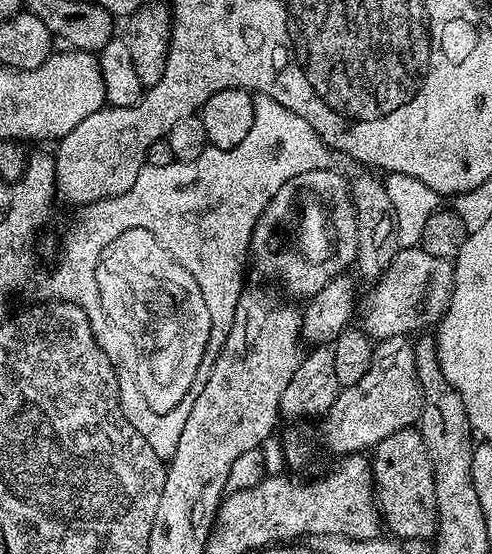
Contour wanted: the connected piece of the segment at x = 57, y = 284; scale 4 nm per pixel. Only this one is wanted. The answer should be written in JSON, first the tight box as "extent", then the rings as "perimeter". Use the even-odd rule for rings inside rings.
{"extent":[42,95,360,462],"perimeter":[[[259,95],[254,102],[258,106],[258,124],[253,122],[254,132],[250,130],[248,136],[234,149],[216,149],[207,146],[200,154],[200,158],[195,160],[175,162],[168,166],[147,164],[140,170],[140,178],[132,182],[132,190],[116,198],[85,205],[79,211],[82,213],[71,222],[70,229],[67,230],[66,237],[62,240],[62,257],[59,258],[58,265],[51,270],[50,277],[42,284],[43,290],[46,291],[45,295],[49,299],[72,302],[88,314],[92,334],[100,350],[108,354],[108,362],[112,362],[114,373],[118,375],[118,397],[128,422],[136,426],[144,442],[148,442],[148,446],[152,446],[152,450],[156,450],[156,454],[164,462],[170,461],[176,454],[176,442],[180,442],[180,430],[184,430],[184,425],[166,424],[166,420],[158,420],[160,413],[154,413],[142,403],[136,380],[136,368],[139,366],[139,361],[132,358],[132,346],[118,346],[114,344],[114,340],[110,340],[110,332],[106,324],[109,316],[105,313],[104,306],[101,305],[100,294],[95,291],[96,268],[97,263],[100,262],[101,251],[126,230],[148,230],[148,233],[154,235],[163,246],[172,250],[176,262],[186,267],[188,273],[192,274],[199,283],[205,309],[208,310],[211,318],[211,334],[206,346],[206,356],[213,358],[220,354],[226,337],[232,330],[232,322],[236,318],[236,306],[244,291],[242,275],[246,272],[246,264],[248,268],[250,239],[254,234],[254,227],[264,214],[268,202],[272,202],[272,198],[280,190],[280,186],[312,170],[330,168],[334,172],[341,172],[347,178],[353,178],[360,172],[357,160],[328,147],[320,138],[320,134],[316,134],[316,130],[312,130],[312,126],[308,126],[308,122],[300,118],[300,114],[292,114],[292,110],[280,106],[280,102],[276,102],[271,96]]]}

